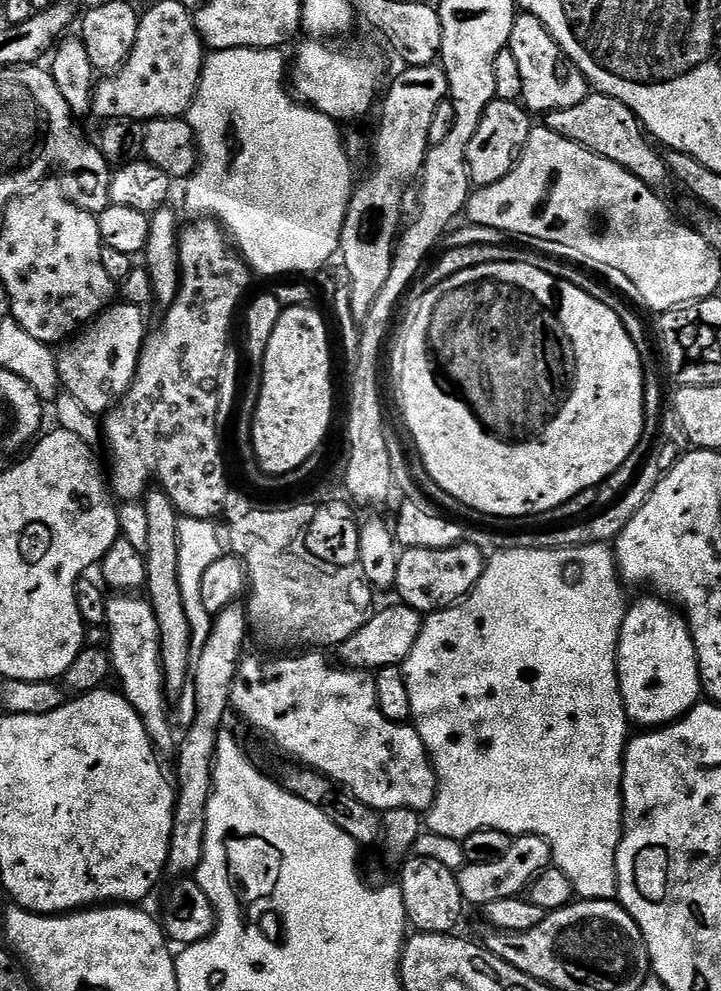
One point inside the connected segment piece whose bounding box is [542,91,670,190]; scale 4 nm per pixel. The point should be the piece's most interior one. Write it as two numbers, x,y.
601,124

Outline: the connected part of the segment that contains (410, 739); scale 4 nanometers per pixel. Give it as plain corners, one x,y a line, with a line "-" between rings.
308,650
303,654
280,654
277,660
259,660
252,654
245,655
240,661
240,668
236,671
236,677
232,683
232,699
230,708
233,713
237,712
250,727
256,732
261,732
270,743
276,748
281,748
288,756
293,756
297,765
313,768
319,772
321,776
328,777
333,785
345,788
355,799
361,800
365,806
373,810
379,810
381,813
393,812
395,808
408,808
411,812
421,814
427,813
428,809
436,800
438,785
436,783
436,771
432,768
432,760
428,756
426,746
422,742
422,738
417,734
415,727
411,723
405,722
395,724
390,722
382,714
382,710
378,710
378,698
376,697
375,679
367,671
358,668
345,668
343,666
335,666
331,668
323,651

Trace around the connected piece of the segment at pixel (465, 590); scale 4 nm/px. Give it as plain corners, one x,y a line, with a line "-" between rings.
471,542
456,544
446,550
418,550
406,548
399,553
398,570
394,592
399,599
415,612
431,614
449,607
461,600
472,591
482,578
486,556
480,553
480,548

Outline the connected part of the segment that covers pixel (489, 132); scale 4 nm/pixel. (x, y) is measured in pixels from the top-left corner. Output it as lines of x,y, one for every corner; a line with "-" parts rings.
492,100
478,122
478,131
468,147
468,179
476,188
485,188
510,174
524,153
534,127
533,117
523,103
515,100

